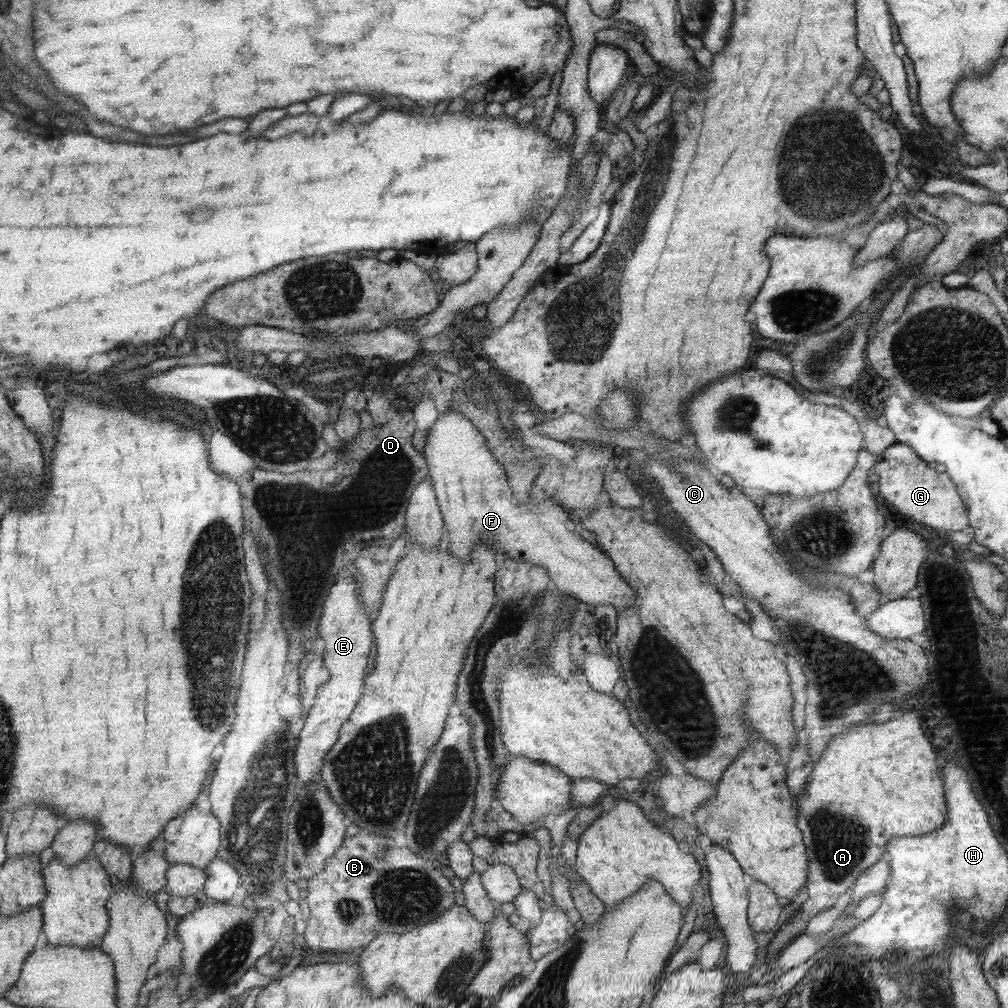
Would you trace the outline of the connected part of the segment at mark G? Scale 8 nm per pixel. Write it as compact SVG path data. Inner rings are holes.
M893 443L887 446L875 460L873 473L878 476L876 494L881 500L915 522L921 522L940 532L963 530L969 526L967 511L953 481L945 472L936 472L927 467L927 463L905 444Z

